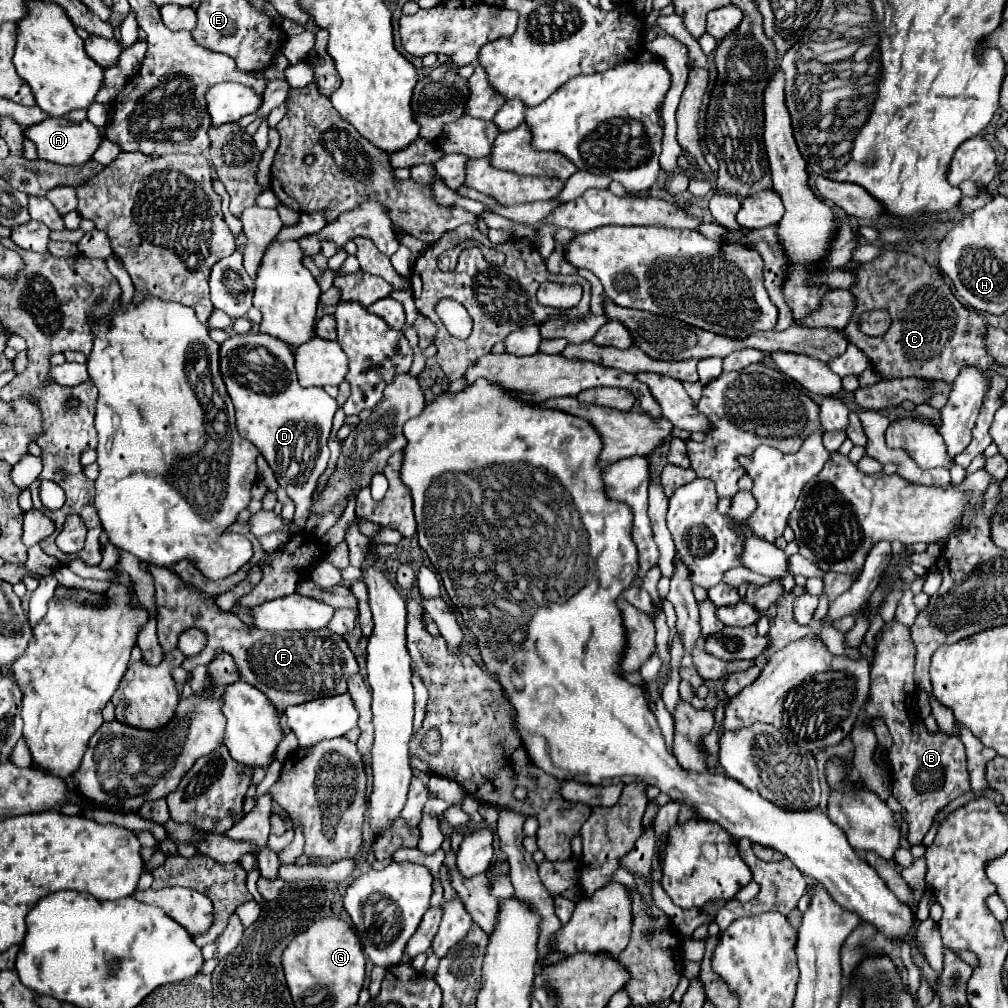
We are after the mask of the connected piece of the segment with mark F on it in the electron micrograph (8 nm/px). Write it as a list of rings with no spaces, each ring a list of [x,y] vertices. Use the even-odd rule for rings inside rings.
[[[146,566],[146,572],[154,578],[156,588],[156,620],[158,640],[164,652],[172,652],[184,626],[196,626],[208,634],[208,646],[228,652],[240,672],[240,680],[256,686],[266,698],[284,712],[290,704],[304,704],[322,696],[336,696],[348,692],[346,682],[358,674],[354,654],[342,636],[328,632],[328,628],[314,632],[264,632],[242,624],[242,620],[230,612],[218,610],[214,598],[200,596],[194,588],[188,588],[172,570],[160,566]]]

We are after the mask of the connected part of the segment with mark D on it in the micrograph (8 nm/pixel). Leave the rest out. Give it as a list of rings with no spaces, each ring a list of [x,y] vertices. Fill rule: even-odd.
[[[262,332],[244,336],[232,334],[222,342],[220,372],[236,408],[236,426],[240,436],[260,450],[274,470],[278,484],[294,502],[294,524],[306,524],[312,506],[312,492],[330,458],[328,436],[332,416],[338,408],[336,400],[330,398],[324,388],[302,388],[296,378],[294,354],[288,344]],[[250,352],[256,352],[260,360],[252,362]],[[282,362],[286,362],[286,368]],[[254,384],[260,386],[260,392],[250,390]]]

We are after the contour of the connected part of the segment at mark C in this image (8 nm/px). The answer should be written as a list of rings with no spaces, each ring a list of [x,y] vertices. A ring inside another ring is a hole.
[[[882,248],[880,256],[872,262],[854,268],[854,286],[850,294],[854,296],[854,314],[844,330],[848,332],[848,340],[872,360],[872,366],[884,380],[916,376],[954,382],[964,366],[986,370],[994,364],[984,344],[986,318],[962,306],[944,276],[922,258]],[[876,308],[890,312],[892,326],[884,336],[872,338],[858,328],[858,320],[860,314]]]

